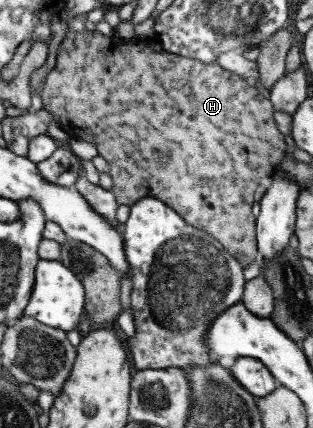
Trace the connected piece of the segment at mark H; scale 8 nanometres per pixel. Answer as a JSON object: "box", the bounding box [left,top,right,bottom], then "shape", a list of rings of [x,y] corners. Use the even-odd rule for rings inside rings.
{"box":[40,30,285,267],"shape":[[[95,30],[69,31],[64,35],[56,49],[55,67],[47,73],[45,81],[40,89],[42,108],[53,116],[59,127],[71,139],[82,139],[87,143],[93,143],[97,153],[107,162],[107,173],[112,179],[110,191],[115,196],[118,205],[131,207],[138,199],[154,197],[170,207],[186,224],[200,229],[215,238],[222,246],[225,253],[230,253],[237,263],[246,267],[257,260],[258,249],[255,239],[255,218],[251,215],[253,191],[260,179],[271,177],[274,167],[285,156],[285,142],[283,135],[274,124],[272,118],[273,105],[269,98],[257,93],[249,81],[222,69],[217,64],[206,64],[193,58],[186,58],[177,54],[160,51],[155,52],[150,48],[149,41],[135,39],[124,42],[115,36],[105,36]]]}

